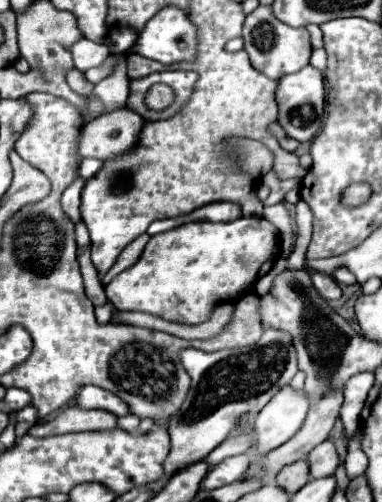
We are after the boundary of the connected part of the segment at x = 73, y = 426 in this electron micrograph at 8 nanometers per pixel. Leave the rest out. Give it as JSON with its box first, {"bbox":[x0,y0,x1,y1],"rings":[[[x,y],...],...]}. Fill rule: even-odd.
{"bbox":[28,405,118,437],"rings":[[[76,405],[64,407],[54,419],[48,423],[36,423],[28,429],[32,437],[50,437],[50,435],[64,435],[64,433],[78,433],[78,431],[104,431],[114,429],[118,417],[104,409],[78,409]]]}

